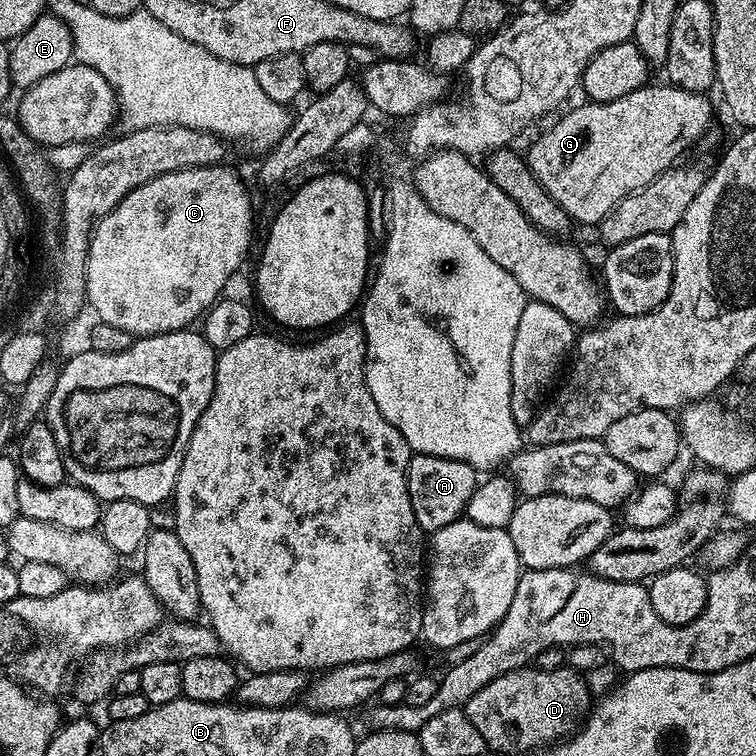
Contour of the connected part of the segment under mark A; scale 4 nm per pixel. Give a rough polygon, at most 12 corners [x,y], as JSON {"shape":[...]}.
{"shape":[[412,455],[408,493],[431,534],[467,513],[477,469]]}

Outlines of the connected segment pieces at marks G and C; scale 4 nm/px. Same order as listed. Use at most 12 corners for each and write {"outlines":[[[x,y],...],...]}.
{"outlines":[[[649,82],[583,102],[526,152],[599,225],[703,134],[703,92]],[[227,163],[95,221],[86,304],[133,338],[221,299],[252,240]]]}

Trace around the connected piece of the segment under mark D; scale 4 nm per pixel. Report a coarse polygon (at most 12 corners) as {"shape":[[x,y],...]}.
{"shape":[[569,666],[494,678],[463,709],[496,752],[571,737],[594,704]]}

